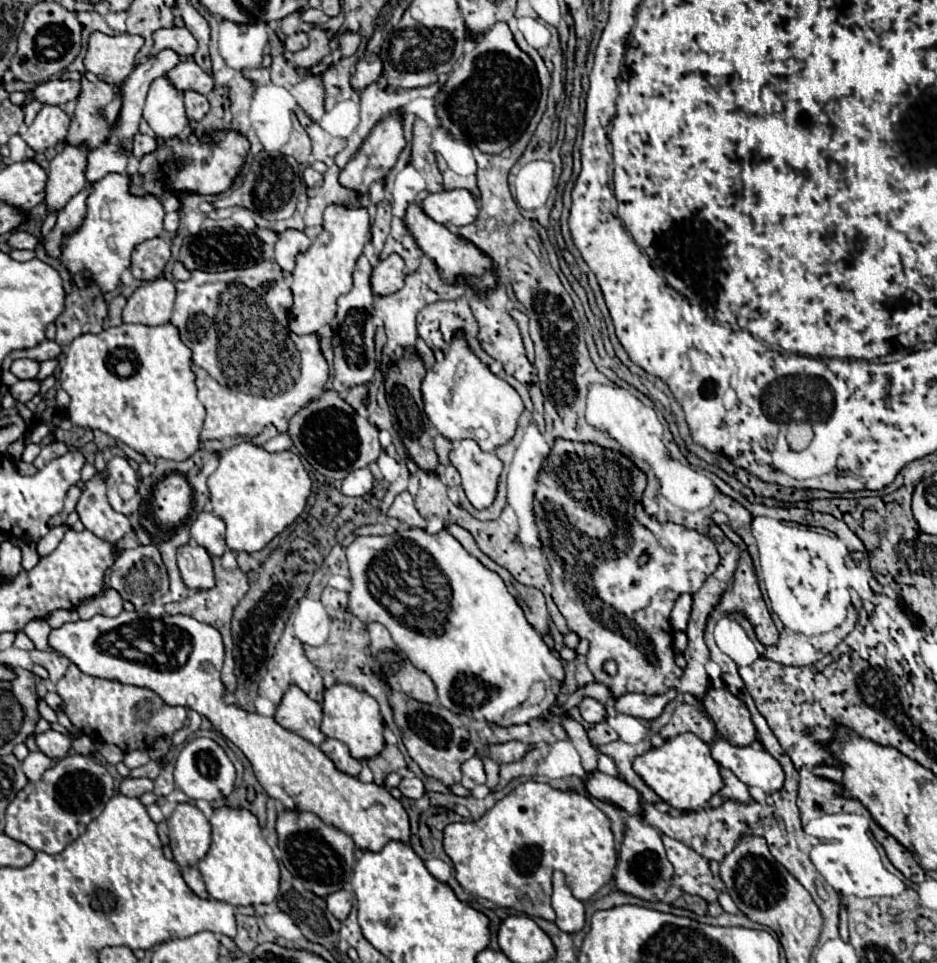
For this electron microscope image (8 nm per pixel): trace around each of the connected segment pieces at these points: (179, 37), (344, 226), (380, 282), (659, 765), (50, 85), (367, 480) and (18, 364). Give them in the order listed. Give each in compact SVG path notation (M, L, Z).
M169 27L169 29L159 29L153 35L155 39L155 49L173 49L179 55L195 55L197 51L197 39L189 33L185 27Z
M327 207L323 215L323 231L313 239L313 245L307 253L297 257L297 265L291 273L291 293L293 305L289 309L289 329L297 335L317 333L323 325L333 323L335 319L335 301L339 295L351 289L351 273L357 257L363 253L365 243L371 237L369 231L369 211L363 207L345 209L345 207Z
M389 255L371 273L371 289L375 295L391 295L403 287L405 263L399 255Z
M691 733L677 735L665 741L665 745L639 755L633 761L633 769L667 805L681 811L697 811L705 807L711 795L723 787L719 765L713 761L709 745Z
M51 79L39 83L33 91L35 99L43 105L65 105L71 99L77 99L81 91L81 81L73 79Z
M355 469L351 471L351 475L347 475L343 479L343 487L341 493L347 497L363 497L371 491L373 487L373 475L369 469Z
M17 359L11 365L11 373L17 379L35 379L39 373L39 361L35 359Z

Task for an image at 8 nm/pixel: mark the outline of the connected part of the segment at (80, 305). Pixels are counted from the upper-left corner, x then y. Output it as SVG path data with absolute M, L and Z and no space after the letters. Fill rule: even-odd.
M71 281L71 293L65 299L65 309L55 319L55 341L61 347L67 347L79 335L101 333L105 317L107 301L103 297L103 291L93 283L89 283L87 287L79 287L75 281Z

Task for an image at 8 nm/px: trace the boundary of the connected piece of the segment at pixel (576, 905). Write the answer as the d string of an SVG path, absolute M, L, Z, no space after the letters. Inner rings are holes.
M561 871L553 873L553 909L557 913L555 925L565 933L577 933L585 925L585 907L573 897L565 875Z

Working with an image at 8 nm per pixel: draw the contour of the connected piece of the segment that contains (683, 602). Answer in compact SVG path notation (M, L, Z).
M681 595L677 601L675 601L675 607L671 611L671 627L675 631L685 631L687 627L687 615L691 611L691 595Z

